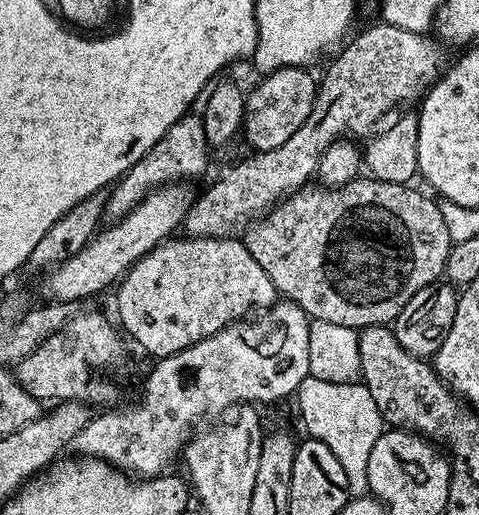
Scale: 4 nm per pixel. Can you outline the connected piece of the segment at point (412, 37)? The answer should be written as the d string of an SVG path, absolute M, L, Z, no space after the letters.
M378 24L361 30L355 38L352 36L334 54L335 62L318 82L309 119L305 119L305 123L301 123L301 127L297 127L297 131L293 131L293 135L289 135L281 147L264 153L252 152L252 157L237 162L220 181L213 182L204 193L202 190L196 196L181 224L186 236L231 235L235 228L238 230L262 218L284 197L296 189L302 189L311 177L316 176L325 147L344 135L355 139L366 138L384 120L382 117L390 109L407 105L410 101L418 102L439 80L445 64L438 40L427 33L405 31L405 27Z

